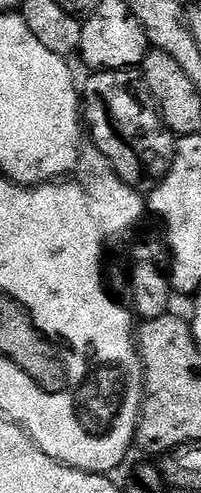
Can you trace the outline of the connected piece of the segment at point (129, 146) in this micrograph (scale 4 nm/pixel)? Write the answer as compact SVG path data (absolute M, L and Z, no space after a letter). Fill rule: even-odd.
M105 69L103 71L96 71L91 74L92 78L88 82L83 82L82 85L82 117L86 122L86 129L92 132L92 137L90 137L91 144L98 147L98 151L102 151L102 155L106 155L106 159L110 159L110 163L114 167L116 174L122 179L122 183L130 183L130 187L141 191L151 191L159 185L160 180L168 173L168 168L172 165L172 154L174 152L174 134L168 130L168 126L164 124L160 119L160 114L155 108L143 105L138 98L135 97L136 89L132 86L132 76L133 74L128 71L121 71L118 69Z

